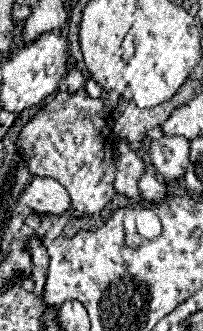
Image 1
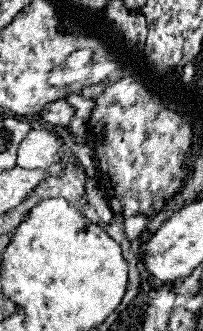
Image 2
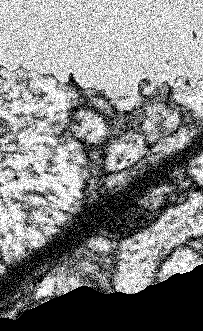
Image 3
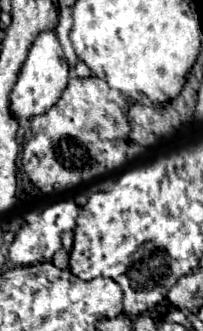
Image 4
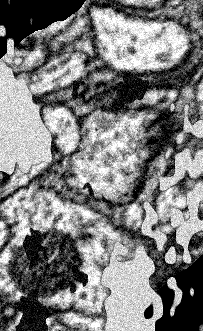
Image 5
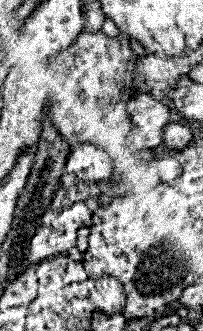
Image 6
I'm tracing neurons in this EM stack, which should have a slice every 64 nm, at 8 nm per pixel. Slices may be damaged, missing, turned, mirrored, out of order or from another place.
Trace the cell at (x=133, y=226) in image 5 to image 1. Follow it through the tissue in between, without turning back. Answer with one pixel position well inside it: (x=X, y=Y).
(x=153, y=191)

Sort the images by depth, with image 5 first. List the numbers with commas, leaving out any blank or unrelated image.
5, 2, 1, 6, 4, 3

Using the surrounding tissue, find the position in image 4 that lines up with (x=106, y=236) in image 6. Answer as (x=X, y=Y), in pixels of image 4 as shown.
(x=91, y=233)

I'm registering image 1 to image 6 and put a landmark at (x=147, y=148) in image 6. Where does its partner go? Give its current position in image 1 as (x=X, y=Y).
(x=126, y=194)

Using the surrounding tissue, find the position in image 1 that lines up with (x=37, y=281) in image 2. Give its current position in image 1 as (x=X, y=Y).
(x=157, y=31)

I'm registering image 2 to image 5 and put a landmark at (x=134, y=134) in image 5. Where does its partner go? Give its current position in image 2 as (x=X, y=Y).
(x=127, y=171)

